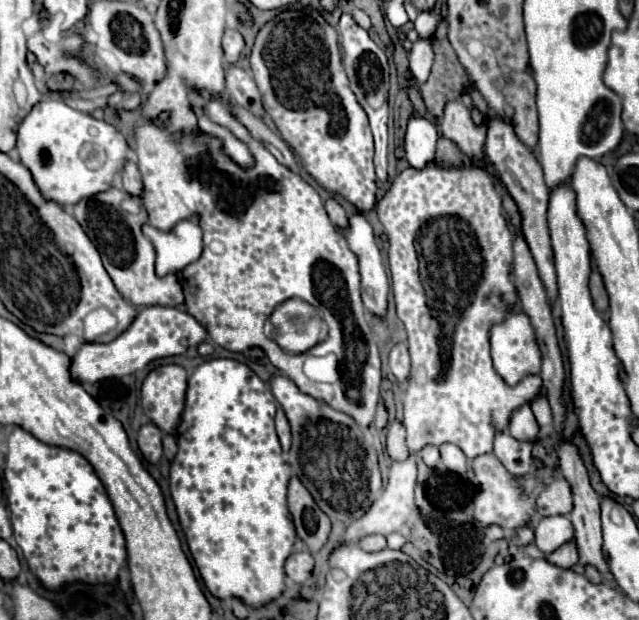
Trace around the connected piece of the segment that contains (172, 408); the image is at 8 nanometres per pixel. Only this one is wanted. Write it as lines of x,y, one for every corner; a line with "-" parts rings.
160,365
142,383
142,407
164,433
174,433
180,421
186,385
188,375
180,365

